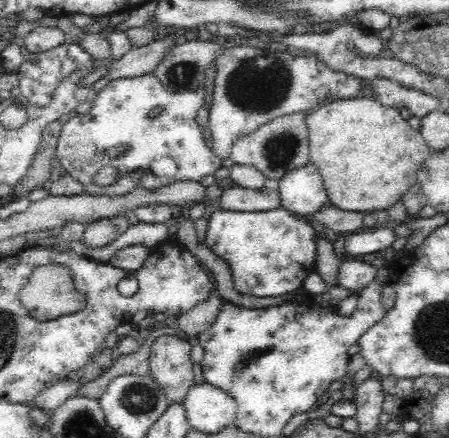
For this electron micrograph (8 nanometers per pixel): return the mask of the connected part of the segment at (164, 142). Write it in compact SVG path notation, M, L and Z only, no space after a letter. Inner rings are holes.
M142 75L142 77L134 77L128 79L114 79L109 82L106 87L93 95L92 109L86 115L76 115L63 125L62 132L58 137L55 151L55 157L58 157L60 167L70 177L79 181L84 188L84 193L92 196L122 196L130 194L134 188L144 188L149 191L155 191L159 187L164 186L164 181L154 177L148 171L150 161L154 161L156 157L168 156L176 161L177 172L174 178L177 181L190 180L199 182L202 177L212 175L218 171L223 165L222 160L216 156L204 139L203 131L200 129L196 117L198 111L205 103L205 89L200 88L196 91L172 92L166 90L160 79L153 75ZM155 108L164 108L155 119L150 117L150 112ZM118 146L128 146L127 150L115 157L106 155L106 149ZM112 165L118 169L118 179L112 185L100 187L93 183L92 178L98 173L101 167Z

